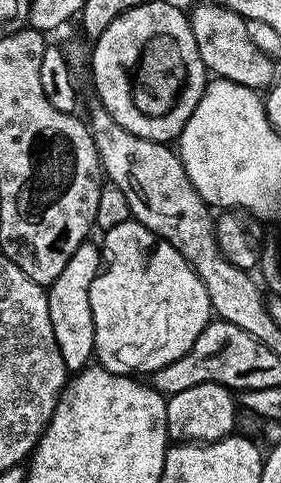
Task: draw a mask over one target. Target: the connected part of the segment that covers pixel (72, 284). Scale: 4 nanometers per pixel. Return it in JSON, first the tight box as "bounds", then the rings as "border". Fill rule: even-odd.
{"bounds":[48,242,102,370],"border":[[[87,242],[76,246],[76,254],[68,258],[68,266],[60,270],[60,278],[48,285],[48,318],[52,318],[52,334],[60,346],[60,358],[68,370],[81,370],[94,356],[94,323],[90,305],[90,287],[102,270],[102,253],[99,245]]]}

